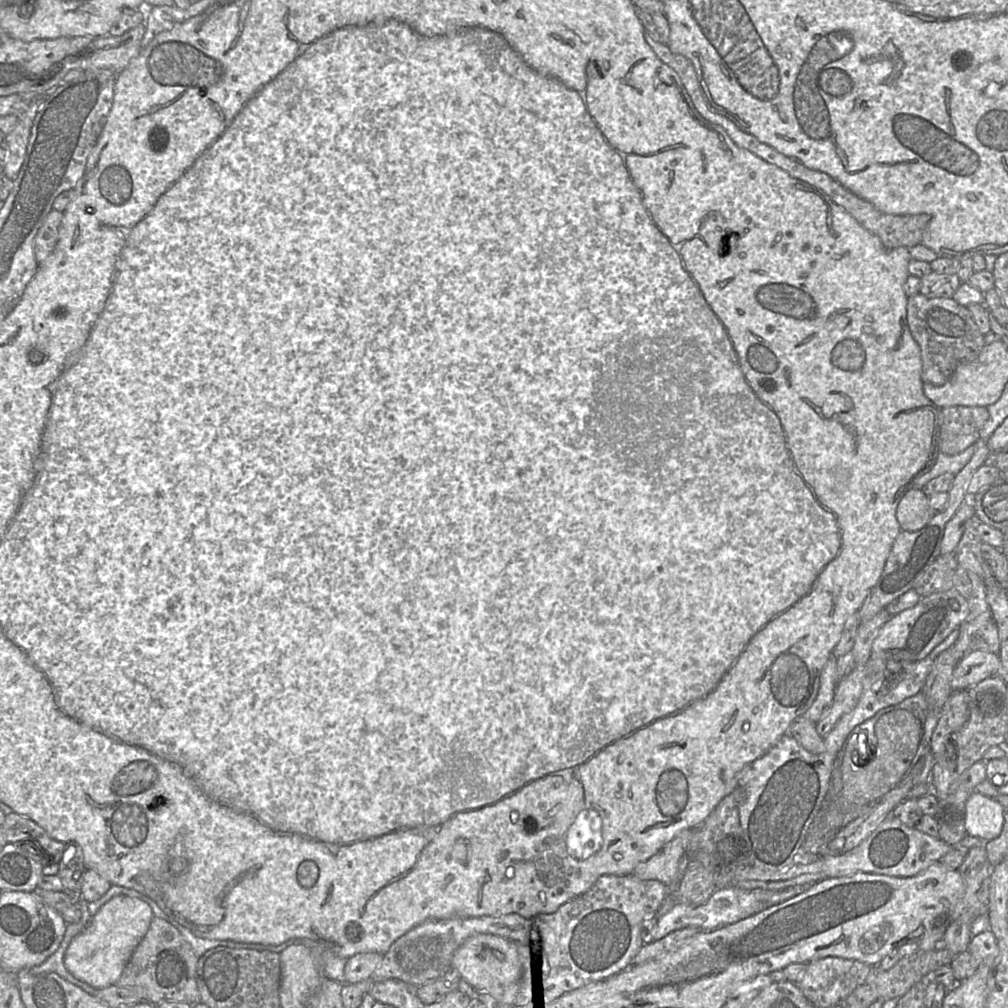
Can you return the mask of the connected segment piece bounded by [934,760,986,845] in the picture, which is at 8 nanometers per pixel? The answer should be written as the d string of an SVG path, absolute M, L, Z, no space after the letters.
M980 760L966 769L949 788L945 799L938 800L938 811L934 816L938 823L939 839L949 845L959 843L965 836L965 805L975 787L986 779L986 762Z

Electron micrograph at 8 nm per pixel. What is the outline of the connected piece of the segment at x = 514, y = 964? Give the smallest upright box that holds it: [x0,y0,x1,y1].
[451,934,519,1003]

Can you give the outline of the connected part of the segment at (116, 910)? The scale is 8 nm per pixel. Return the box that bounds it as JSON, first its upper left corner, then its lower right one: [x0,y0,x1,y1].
[64,895,153,990]

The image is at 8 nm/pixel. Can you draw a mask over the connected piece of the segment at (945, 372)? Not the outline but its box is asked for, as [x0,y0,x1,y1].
[907,293,986,385]

